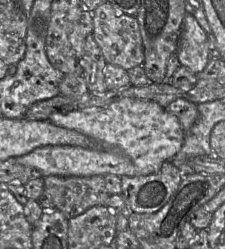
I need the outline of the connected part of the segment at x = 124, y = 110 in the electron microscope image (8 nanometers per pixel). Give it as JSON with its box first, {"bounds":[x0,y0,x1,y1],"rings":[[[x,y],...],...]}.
{"bounds":[16,98,186,177],"rings":[[[124,98],[104,107],[51,114],[48,120],[57,126],[82,133],[90,139],[92,146],[47,145],[35,148],[30,153],[16,158],[20,164],[32,169],[36,175],[41,177],[50,175],[90,177],[106,174],[121,177],[156,173],[164,162],[169,161],[180,151],[186,134],[177,117],[166,108],[153,101],[133,98]]]}

